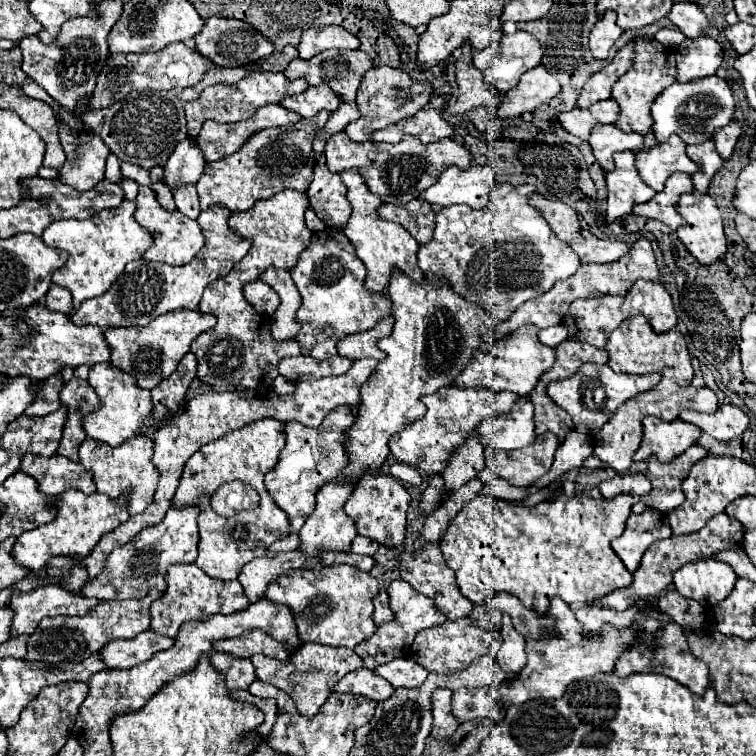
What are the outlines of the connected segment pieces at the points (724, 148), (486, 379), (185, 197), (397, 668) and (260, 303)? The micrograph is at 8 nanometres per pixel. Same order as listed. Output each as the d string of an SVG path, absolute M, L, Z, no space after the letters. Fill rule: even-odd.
M730 122L728 126L720 128L714 136L714 146L716 146L716 152L720 154L722 160L728 160L734 152L734 146L736 146L736 140L738 136L742 134L742 128L738 122Z
M522 326L514 334L492 342L492 344L482 344L480 350L472 356L470 364L454 378L452 386L456 388L490 388L490 390L510 390L520 396L528 396L532 388L536 386L538 378L552 368L556 362L556 354L552 348L540 344L538 340L538 328L536 326Z
M182 186L182 188L174 188L174 190L172 190L172 194L174 194L174 200L176 200L176 208L178 208L184 216L188 216L188 218L196 220L196 218L198 218L198 214L200 214L200 204L198 204L196 186Z
M396 658L384 666L378 666L374 672L384 680L388 680L394 688L400 688L400 686L416 688L428 676L428 672L420 664L416 664L412 658Z
M256 280L256 282L248 282L244 286L244 298L254 306L256 312L260 314L266 314L266 316L272 316L278 306L280 306L280 298L278 294L262 280Z

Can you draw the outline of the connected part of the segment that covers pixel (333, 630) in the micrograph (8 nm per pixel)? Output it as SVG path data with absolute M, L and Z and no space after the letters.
M340 564L316 570L296 568L268 586L266 598L292 610L300 642L318 642L326 646L354 648L376 632L372 620L372 598L378 594L378 582L368 572Z

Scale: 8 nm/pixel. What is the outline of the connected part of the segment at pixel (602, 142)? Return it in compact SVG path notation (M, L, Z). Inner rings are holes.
M604 124L604 126L594 126L592 128L588 144L590 144L592 154L596 156L600 168L604 172L612 172L614 170L612 154L614 152L624 152L624 150L638 152L644 144L644 136L626 134L626 132L618 130L614 124Z

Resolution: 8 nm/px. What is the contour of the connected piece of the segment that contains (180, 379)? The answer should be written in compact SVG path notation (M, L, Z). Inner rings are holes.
M188 352L172 376L168 376L164 382L160 382L156 388L152 388L152 416L158 422L168 420L180 410L180 402L184 400L184 394L188 392L188 386L196 378L196 356Z

